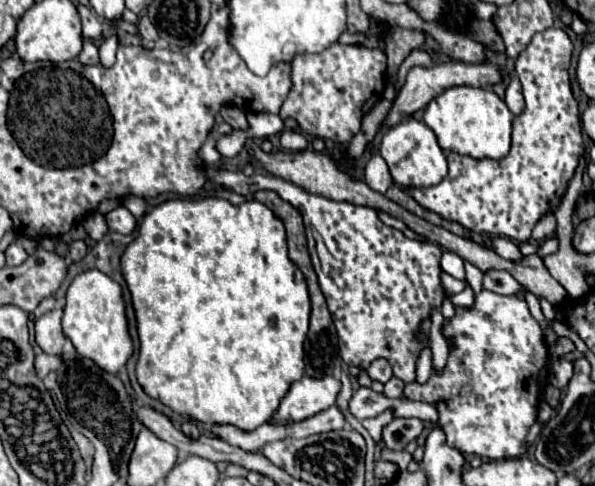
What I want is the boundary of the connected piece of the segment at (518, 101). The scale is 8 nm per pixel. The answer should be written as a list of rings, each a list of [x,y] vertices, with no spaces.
[[[515,73],[511,75],[511,81],[509,81],[509,87],[507,87],[505,103],[507,103],[507,107],[511,109],[513,115],[519,115],[519,113],[523,111],[523,107],[525,107],[523,93],[521,93],[521,83],[519,83],[519,79],[517,79]]]

